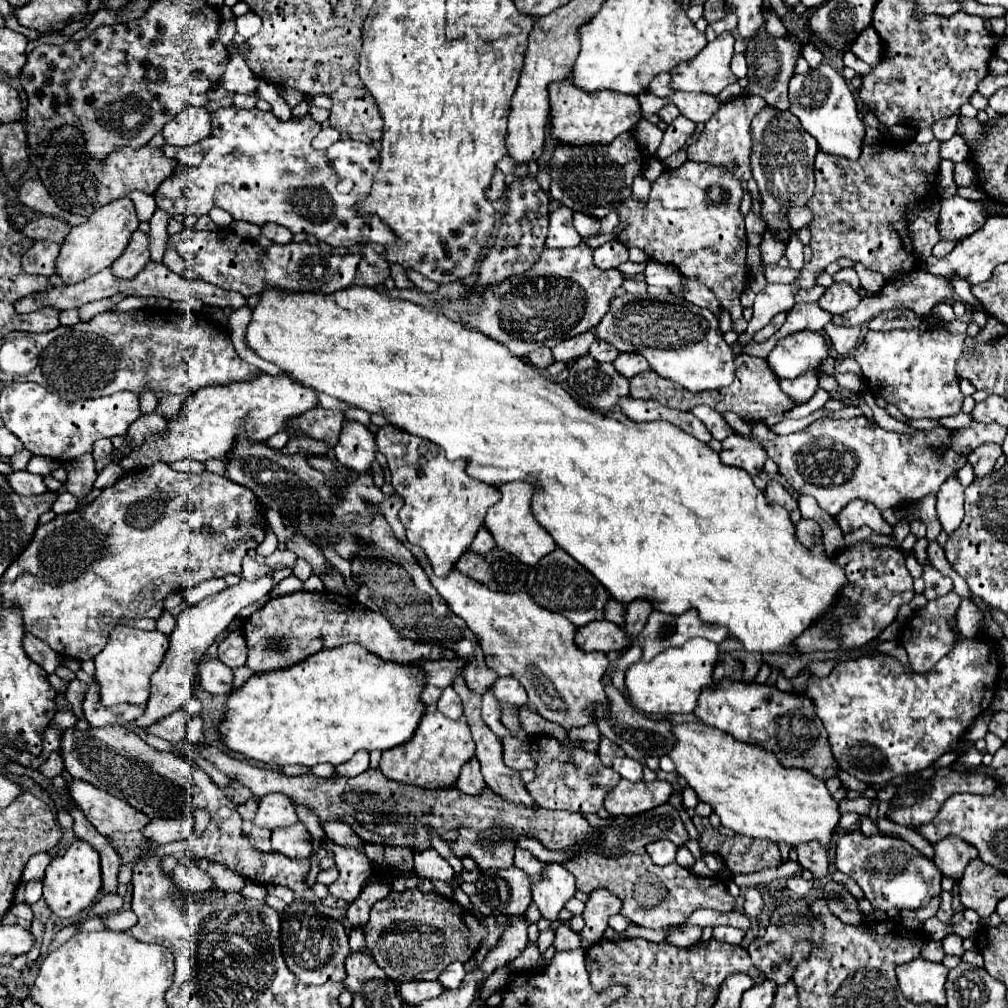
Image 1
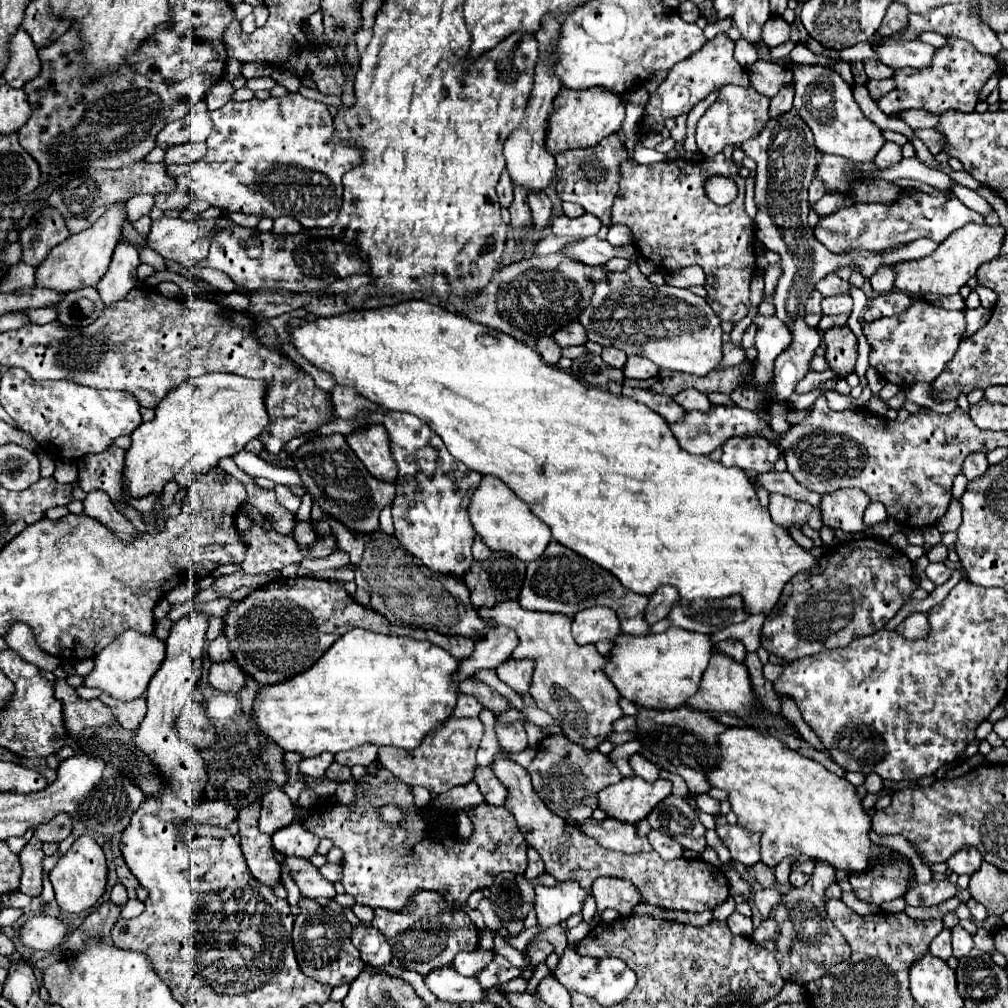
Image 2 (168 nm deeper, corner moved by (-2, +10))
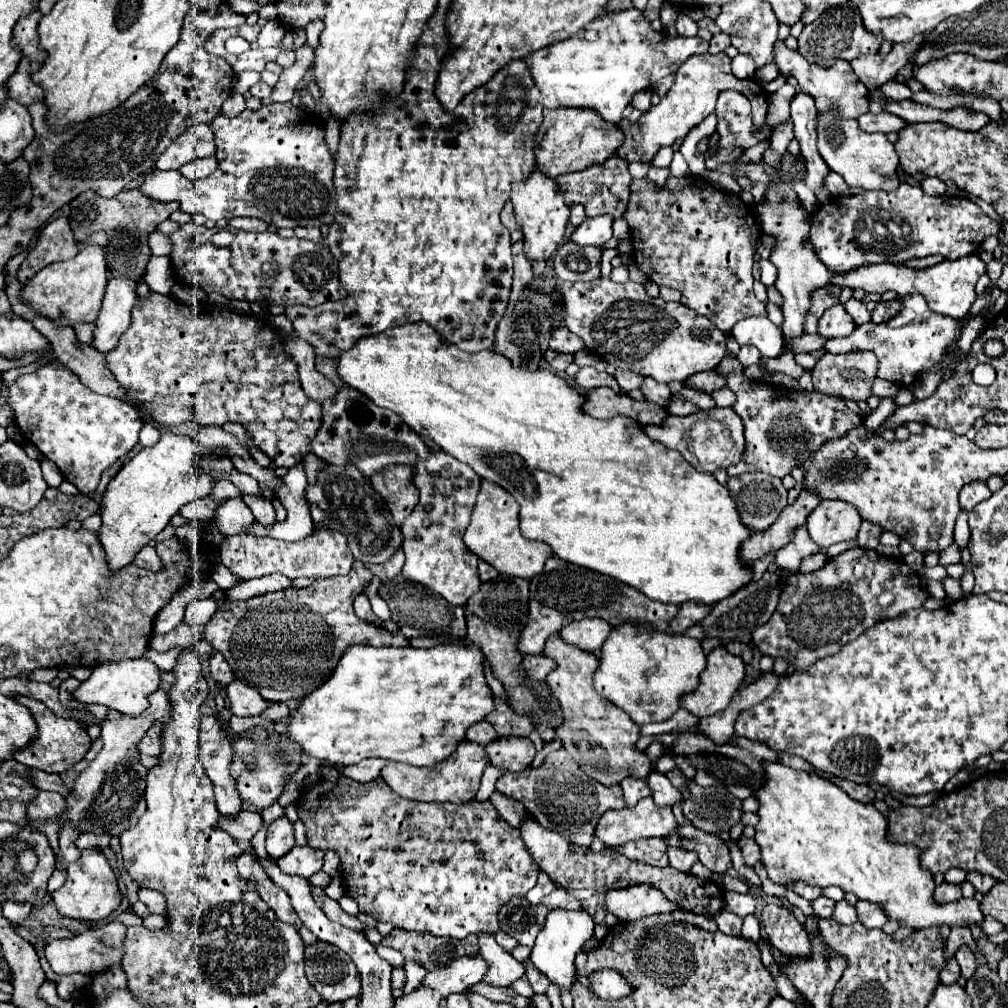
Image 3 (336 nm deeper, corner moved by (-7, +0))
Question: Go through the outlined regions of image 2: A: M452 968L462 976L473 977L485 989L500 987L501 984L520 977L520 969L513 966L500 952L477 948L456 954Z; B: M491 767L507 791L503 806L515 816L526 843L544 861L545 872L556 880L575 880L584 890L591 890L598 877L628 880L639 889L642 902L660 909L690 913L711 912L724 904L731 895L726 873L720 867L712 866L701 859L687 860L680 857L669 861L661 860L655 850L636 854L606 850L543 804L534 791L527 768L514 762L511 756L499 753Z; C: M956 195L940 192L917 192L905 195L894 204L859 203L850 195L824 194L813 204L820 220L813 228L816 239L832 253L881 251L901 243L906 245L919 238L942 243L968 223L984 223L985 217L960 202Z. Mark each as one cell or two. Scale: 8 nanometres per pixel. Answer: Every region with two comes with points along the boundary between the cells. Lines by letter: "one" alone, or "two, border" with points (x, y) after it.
A: two, border (492, 950), (493, 957), (490, 961), (478, 973), (472, 976)
B: one
C: two, border (855, 202), (847, 206), (841, 206), (835, 211), (820, 217)

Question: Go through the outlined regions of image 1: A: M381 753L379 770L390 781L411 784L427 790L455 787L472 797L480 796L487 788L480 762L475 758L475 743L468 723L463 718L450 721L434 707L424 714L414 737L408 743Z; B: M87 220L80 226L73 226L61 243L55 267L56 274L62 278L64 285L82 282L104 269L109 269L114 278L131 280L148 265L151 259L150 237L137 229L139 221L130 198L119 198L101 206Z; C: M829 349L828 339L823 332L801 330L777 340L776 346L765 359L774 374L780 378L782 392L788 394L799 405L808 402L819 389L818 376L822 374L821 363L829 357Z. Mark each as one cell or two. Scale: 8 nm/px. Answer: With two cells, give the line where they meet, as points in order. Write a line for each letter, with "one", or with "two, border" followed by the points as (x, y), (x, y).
A: two, border (474, 757), (460, 769), (454, 784), (455, 786)
B: two, border (137, 229), (131, 234), (124, 249), (109, 268)
C: two, border (817, 376), (814, 370), (809, 368), (796, 377), (780, 379)

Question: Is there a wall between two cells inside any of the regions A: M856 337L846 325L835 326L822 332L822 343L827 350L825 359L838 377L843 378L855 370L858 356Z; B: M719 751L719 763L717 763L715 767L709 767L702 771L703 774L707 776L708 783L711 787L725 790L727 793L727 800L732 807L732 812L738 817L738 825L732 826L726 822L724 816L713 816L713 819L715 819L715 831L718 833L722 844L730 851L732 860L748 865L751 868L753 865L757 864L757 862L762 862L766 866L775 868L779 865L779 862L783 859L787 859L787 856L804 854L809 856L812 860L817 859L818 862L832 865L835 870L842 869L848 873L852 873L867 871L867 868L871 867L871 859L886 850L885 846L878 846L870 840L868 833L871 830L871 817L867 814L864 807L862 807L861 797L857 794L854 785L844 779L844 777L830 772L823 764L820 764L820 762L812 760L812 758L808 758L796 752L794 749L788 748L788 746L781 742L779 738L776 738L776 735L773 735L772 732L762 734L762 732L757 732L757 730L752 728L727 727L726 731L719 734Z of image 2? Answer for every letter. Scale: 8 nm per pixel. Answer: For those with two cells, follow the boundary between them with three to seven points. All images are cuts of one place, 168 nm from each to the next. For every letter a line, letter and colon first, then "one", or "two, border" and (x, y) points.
A: one
B: two, border (738, 825), (752, 832), (758, 831), (762, 835), (760, 845), (761, 861)

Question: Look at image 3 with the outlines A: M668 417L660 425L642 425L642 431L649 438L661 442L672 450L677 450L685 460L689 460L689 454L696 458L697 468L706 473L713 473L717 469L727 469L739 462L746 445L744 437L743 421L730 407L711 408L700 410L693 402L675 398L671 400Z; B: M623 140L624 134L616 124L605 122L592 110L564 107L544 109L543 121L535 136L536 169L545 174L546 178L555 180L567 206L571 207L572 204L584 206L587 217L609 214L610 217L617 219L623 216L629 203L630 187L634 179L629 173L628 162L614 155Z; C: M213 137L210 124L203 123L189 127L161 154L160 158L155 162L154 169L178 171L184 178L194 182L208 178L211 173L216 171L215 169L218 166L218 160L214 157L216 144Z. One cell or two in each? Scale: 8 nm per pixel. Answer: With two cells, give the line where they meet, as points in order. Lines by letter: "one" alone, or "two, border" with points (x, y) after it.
A: two, border (699, 410), (687, 415), (668, 415)
B: two, border (613, 155), (600, 163), (590, 165), (576, 172), (562, 173), (554, 179)
C: two, border (213, 156), (196, 158), (177, 170)

